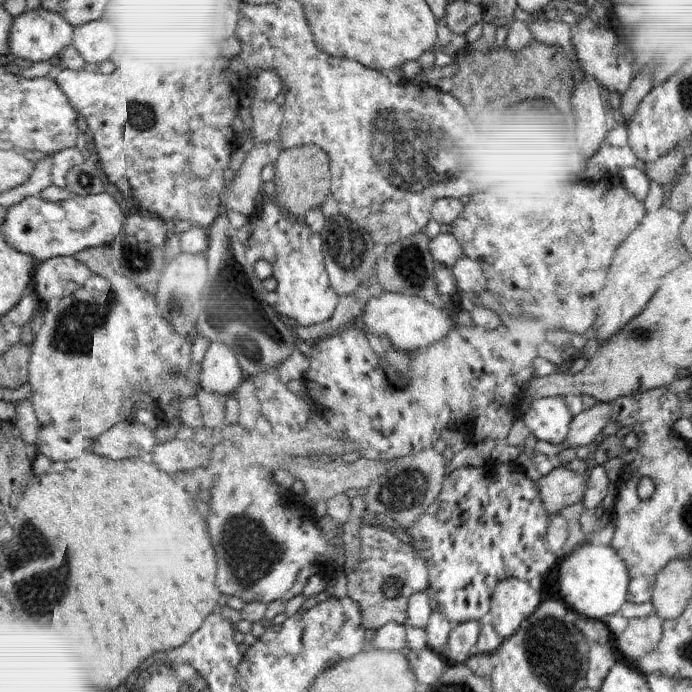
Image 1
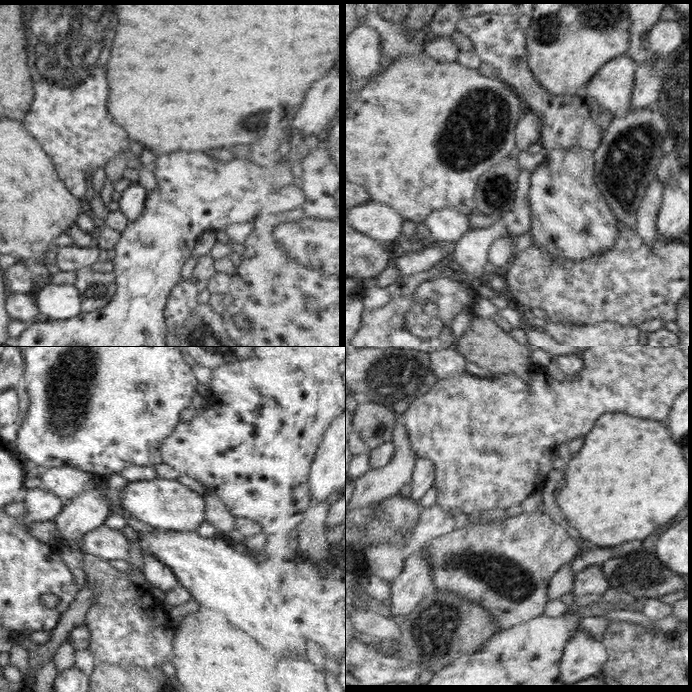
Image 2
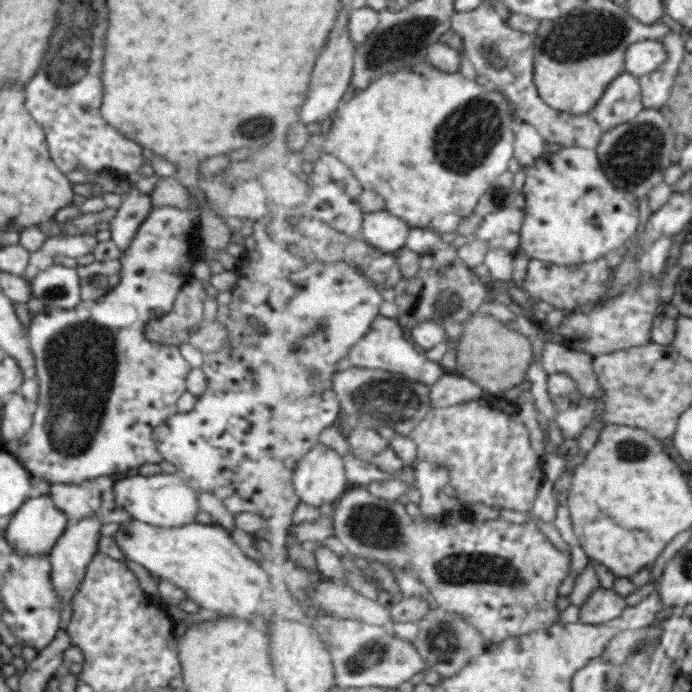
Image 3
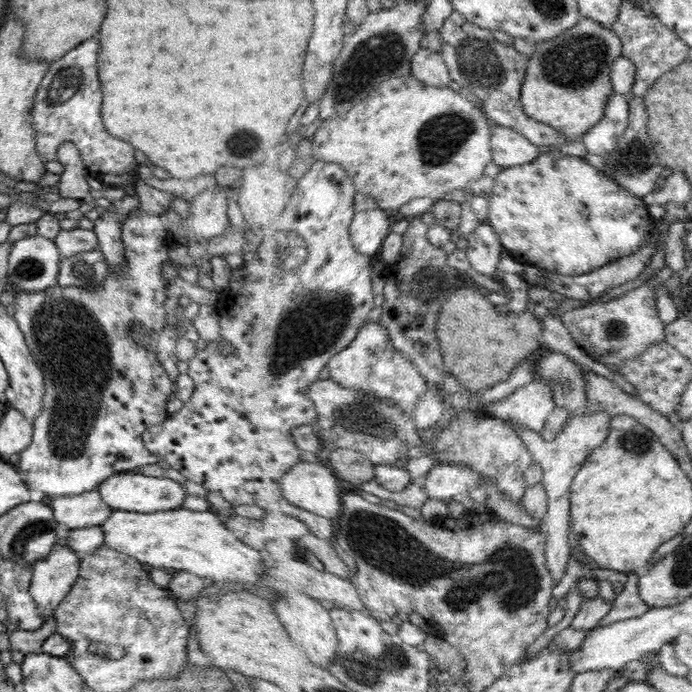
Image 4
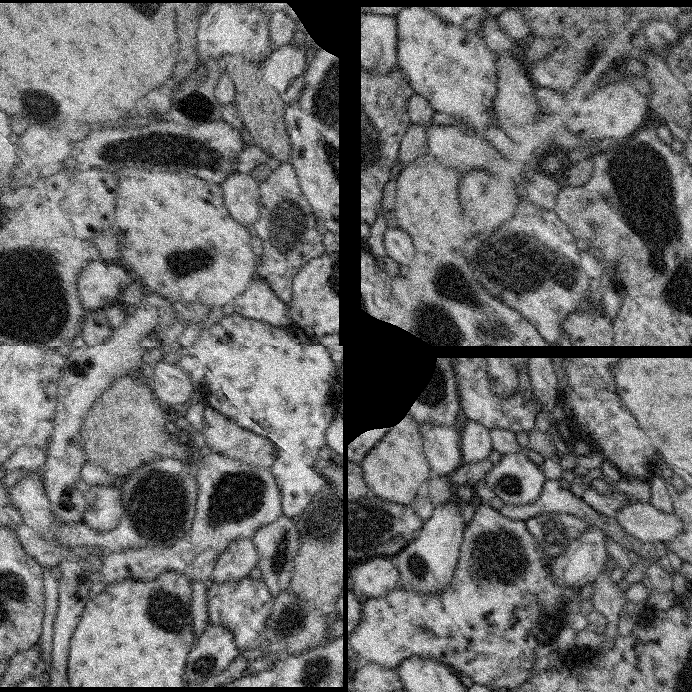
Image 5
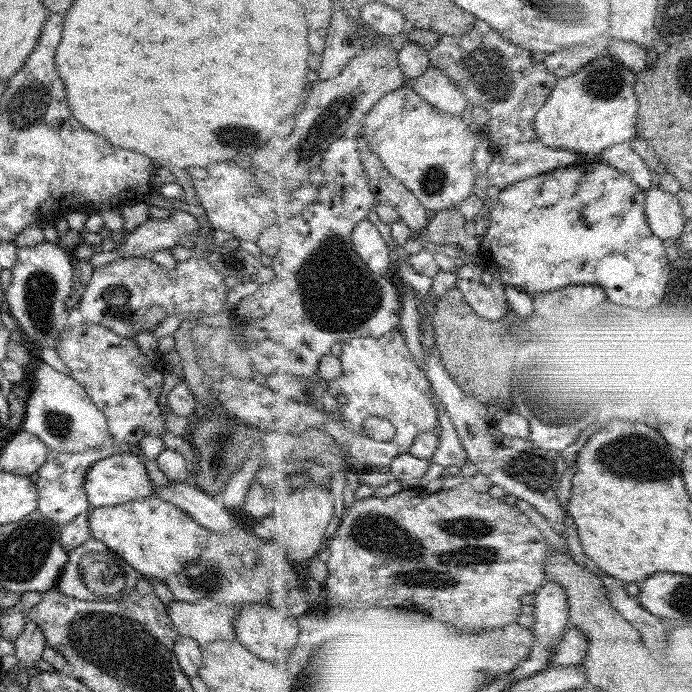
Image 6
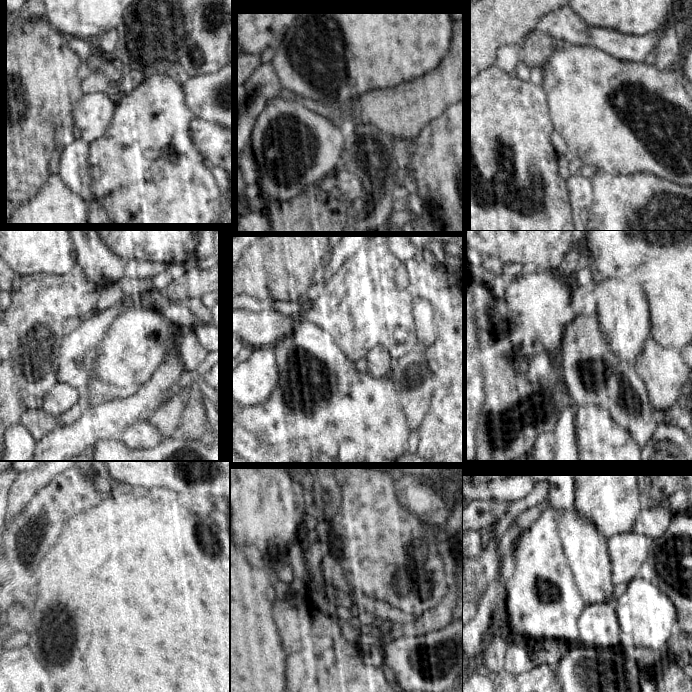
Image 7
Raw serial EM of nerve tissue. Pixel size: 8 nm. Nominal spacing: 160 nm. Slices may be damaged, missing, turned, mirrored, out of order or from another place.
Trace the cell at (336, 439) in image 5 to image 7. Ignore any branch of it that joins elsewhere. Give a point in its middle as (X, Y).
(93, 114)

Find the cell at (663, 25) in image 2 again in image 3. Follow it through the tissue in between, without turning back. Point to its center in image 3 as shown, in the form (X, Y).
(643, 58)

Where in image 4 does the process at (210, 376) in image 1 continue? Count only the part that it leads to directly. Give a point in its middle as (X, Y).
(371, 228)

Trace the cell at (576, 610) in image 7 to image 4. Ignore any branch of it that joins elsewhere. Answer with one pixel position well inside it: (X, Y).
(25, 378)

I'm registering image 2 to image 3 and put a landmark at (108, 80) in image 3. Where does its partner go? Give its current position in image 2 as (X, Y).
(102, 87)

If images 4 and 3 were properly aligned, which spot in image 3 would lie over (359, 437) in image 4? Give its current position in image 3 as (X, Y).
(373, 423)

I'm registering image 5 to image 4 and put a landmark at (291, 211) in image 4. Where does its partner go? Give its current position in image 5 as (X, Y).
(47, 181)

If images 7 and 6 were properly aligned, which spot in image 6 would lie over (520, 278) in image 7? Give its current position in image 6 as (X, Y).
(327, 530)

